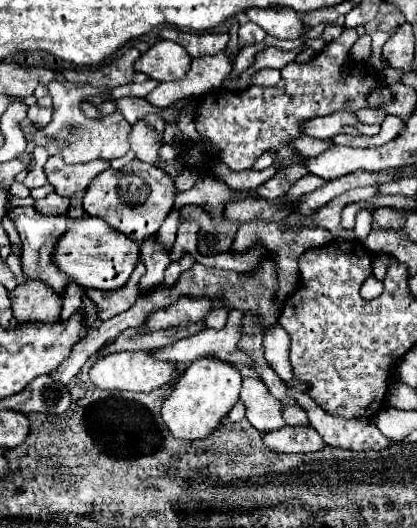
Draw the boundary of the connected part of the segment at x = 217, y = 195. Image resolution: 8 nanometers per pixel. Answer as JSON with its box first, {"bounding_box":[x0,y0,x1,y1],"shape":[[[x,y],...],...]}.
{"bounding_box":[174,179,235,217],"shape":[[[199,179],[193,189],[177,192],[174,207],[182,208],[187,203],[195,203],[201,205],[213,217],[221,217],[223,207],[231,197],[231,193],[235,193],[235,189],[231,189],[219,179]]]}

